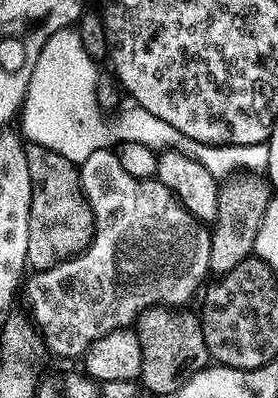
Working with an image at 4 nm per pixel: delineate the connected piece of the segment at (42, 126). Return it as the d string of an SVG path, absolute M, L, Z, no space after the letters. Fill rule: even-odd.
M73 27L52 34L44 42L44 50L40 50L40 58L36 58L36 70L32 70L26 99L22 101L21 135L29 143L44 146L75 166L82 165L88 154L103 147L112 132L107 125L106 128L102 125L102 116L98 113L98 68Z

